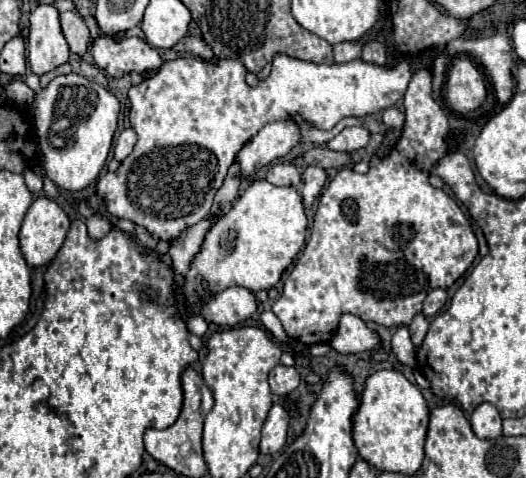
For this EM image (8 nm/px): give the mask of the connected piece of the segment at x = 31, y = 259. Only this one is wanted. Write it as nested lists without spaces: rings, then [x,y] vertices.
[[[37,197],[29,207],[21,231],[19,247],[29,267],[51,263],[67,235],[69,217],[49,197]]]

